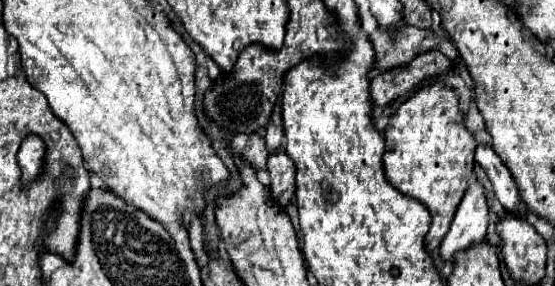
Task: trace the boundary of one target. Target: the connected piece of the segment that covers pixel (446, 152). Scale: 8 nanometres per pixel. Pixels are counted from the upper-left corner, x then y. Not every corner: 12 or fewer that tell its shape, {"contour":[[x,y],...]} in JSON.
{"contour":[[419,89],[385,129],[385,175],[441,241],[477,141],[457,93]]}

